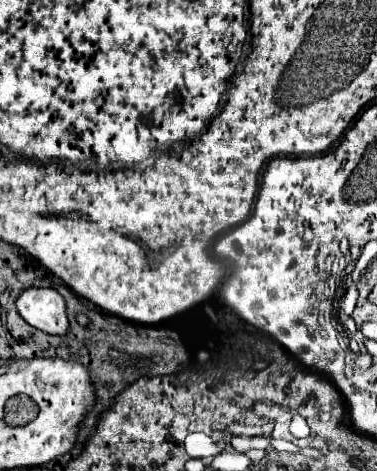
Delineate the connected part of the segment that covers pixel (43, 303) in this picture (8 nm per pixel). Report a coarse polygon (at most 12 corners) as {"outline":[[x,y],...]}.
{"outline":[[26,288],[20,316],[36,330],[68,332],[66,304],[54,288]]}

